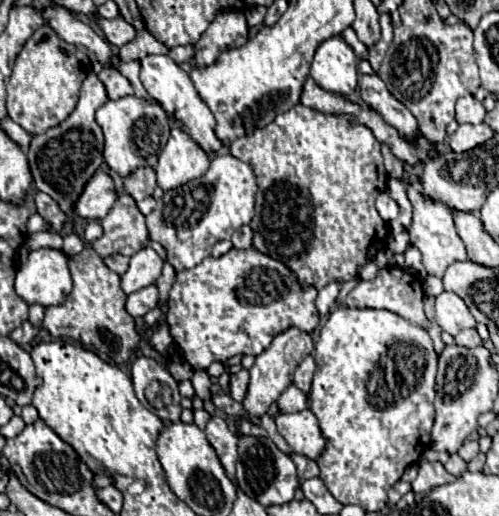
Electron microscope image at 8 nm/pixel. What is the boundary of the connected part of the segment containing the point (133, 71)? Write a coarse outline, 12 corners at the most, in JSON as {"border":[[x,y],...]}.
{"border":[[120,61],[118,70],[130,81],[137,97],[152,99],[139,78],[140,62]]}

